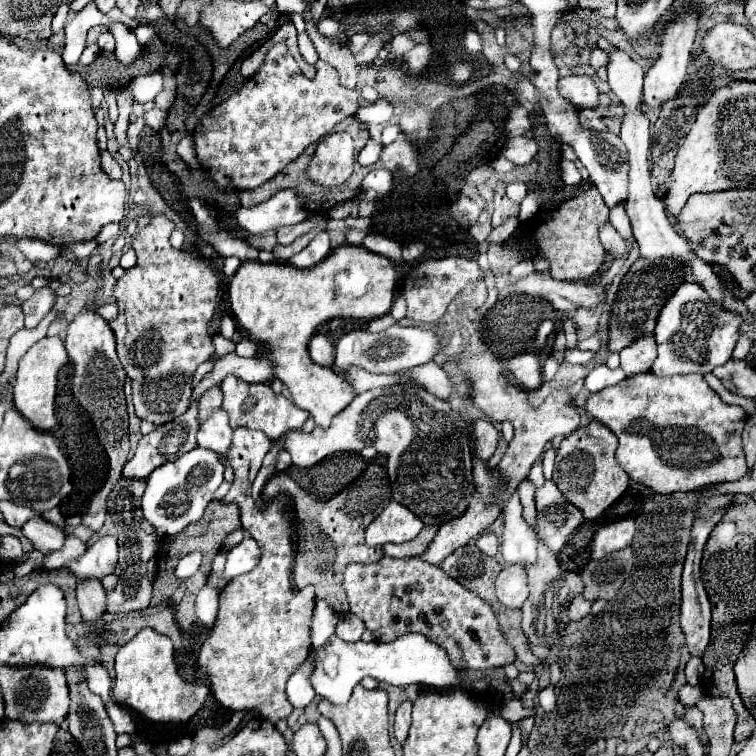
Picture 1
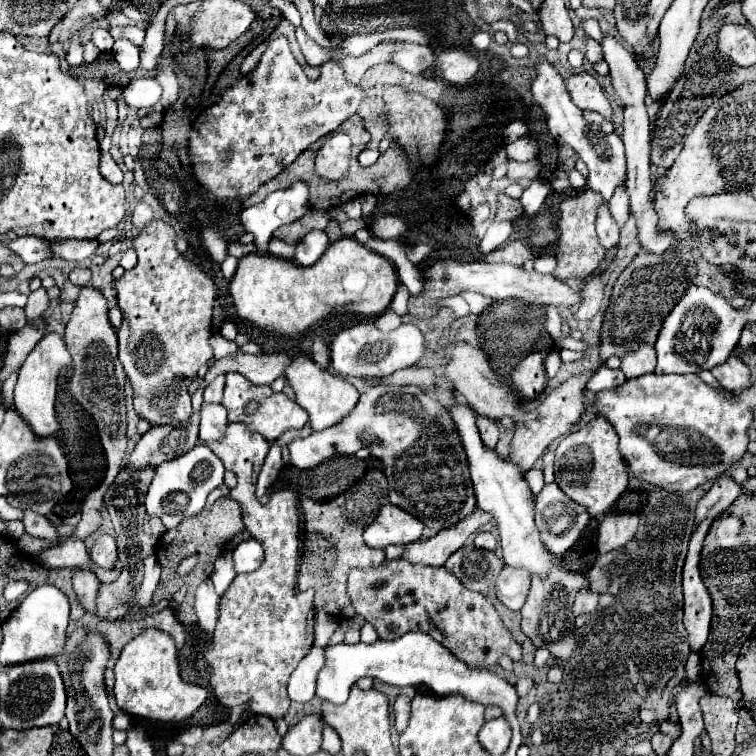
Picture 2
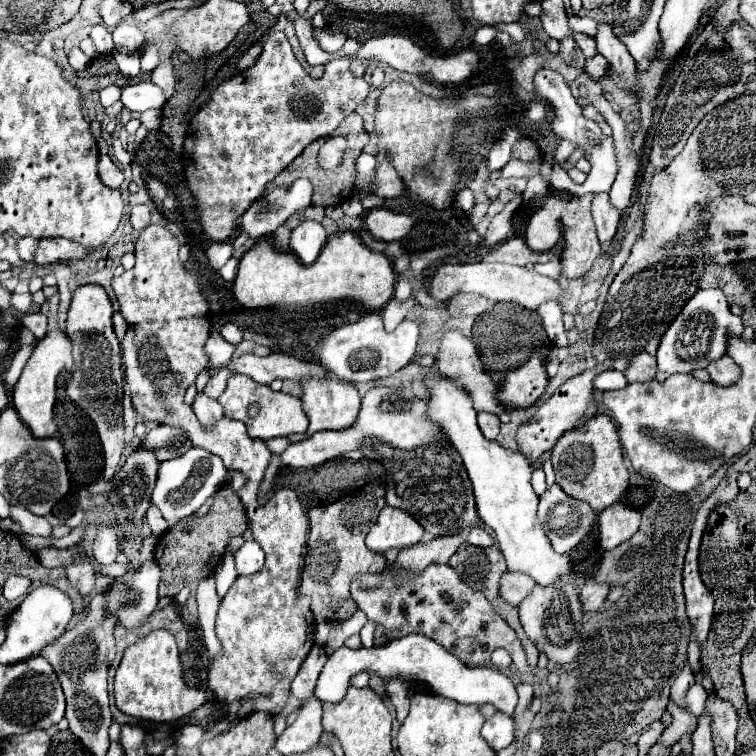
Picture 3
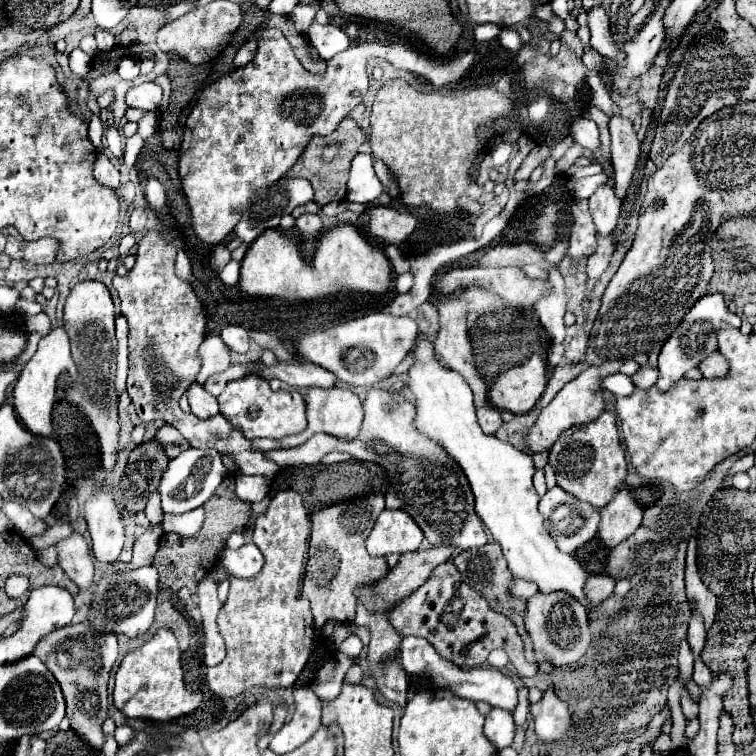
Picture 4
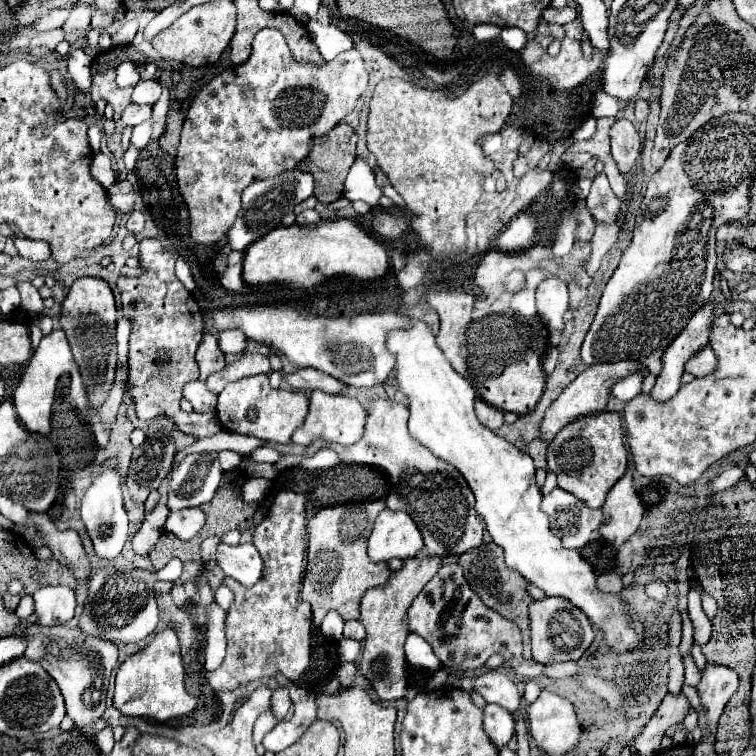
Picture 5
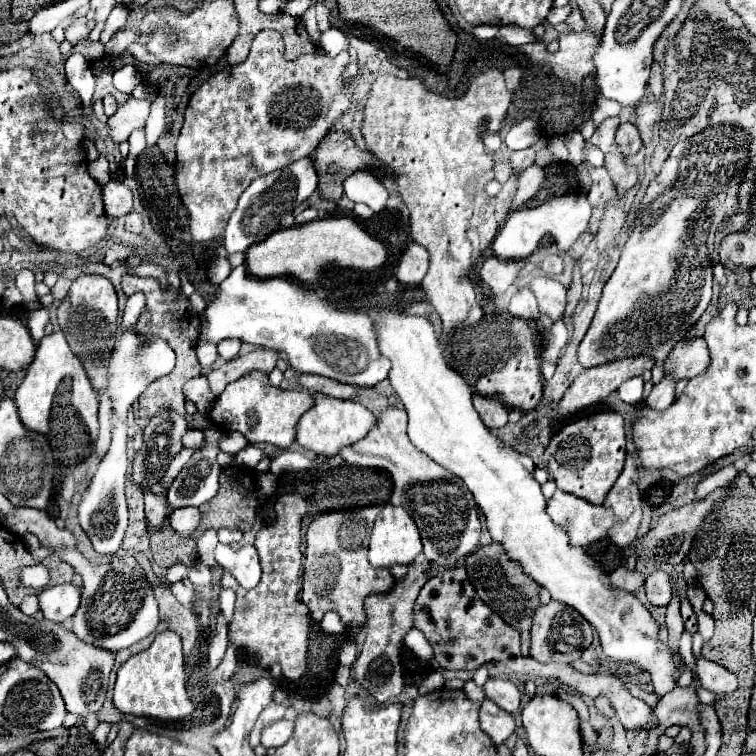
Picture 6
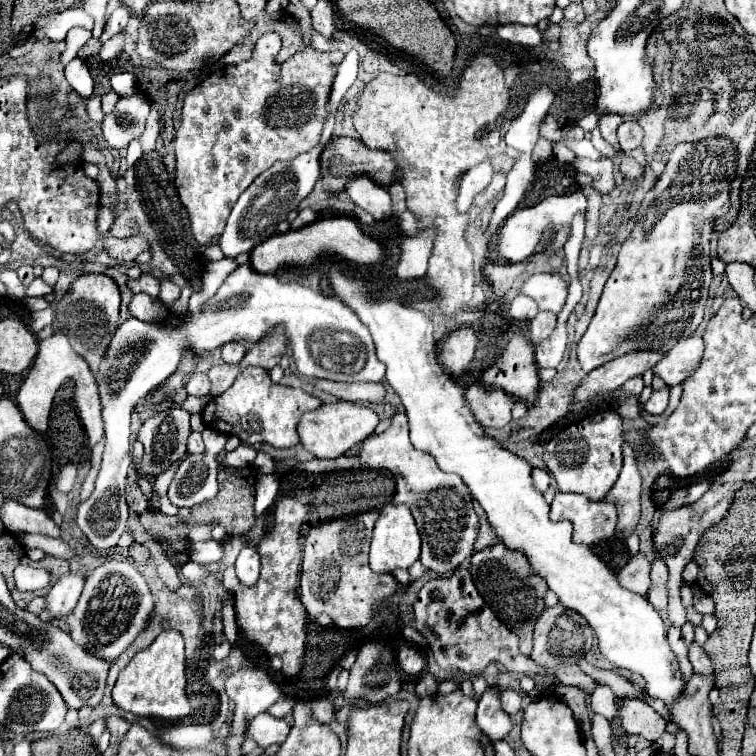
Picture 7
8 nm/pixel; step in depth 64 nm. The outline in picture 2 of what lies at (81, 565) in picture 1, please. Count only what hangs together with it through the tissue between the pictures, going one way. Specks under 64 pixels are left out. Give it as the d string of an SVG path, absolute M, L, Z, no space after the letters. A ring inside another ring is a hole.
M102 534L90 552L90 558L94 564L102 568L112 568L116 564L116 540L112 534Z

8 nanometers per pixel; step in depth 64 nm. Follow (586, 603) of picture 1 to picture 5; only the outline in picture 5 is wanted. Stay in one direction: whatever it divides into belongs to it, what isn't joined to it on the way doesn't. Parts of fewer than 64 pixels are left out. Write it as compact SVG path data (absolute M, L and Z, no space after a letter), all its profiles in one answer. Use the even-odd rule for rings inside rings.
M608 572L608 574L600 574L600 590L602 592L622 592L624 590L624 582L622 582L622 574L620 572Z

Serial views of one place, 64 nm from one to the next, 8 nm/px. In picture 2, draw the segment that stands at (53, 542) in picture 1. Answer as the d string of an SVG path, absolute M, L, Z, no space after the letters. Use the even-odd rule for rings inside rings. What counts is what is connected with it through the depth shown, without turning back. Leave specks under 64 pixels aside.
M26 510L22 522L24 522L24 528L26 528L26 532L28 532L30 536L46 538L46 540L52 540L52 542L58 538L56 528L52 526L52 522L50 522L46 516L40 516L40 514L32 512L32 510Z

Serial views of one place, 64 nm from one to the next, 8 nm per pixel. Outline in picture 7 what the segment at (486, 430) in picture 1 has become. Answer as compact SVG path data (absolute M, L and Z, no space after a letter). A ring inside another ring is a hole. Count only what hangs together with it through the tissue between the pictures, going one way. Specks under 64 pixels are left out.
M474 382L466 388L464 398L476 422L484 428L504 428L512 420L514 398L500 388L488 388Z

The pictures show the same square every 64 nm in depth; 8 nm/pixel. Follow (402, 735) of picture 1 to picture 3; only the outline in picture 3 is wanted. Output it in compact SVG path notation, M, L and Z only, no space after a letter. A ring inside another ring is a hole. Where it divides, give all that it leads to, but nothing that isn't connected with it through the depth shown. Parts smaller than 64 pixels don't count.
M388 678L388 680L384 680L384 684L386 684L386 694L396 708L396 718L398 718L398 722L402 722L404 716L408 714L408 706L410 706L408 682L402 678L396 678L396 680Z

